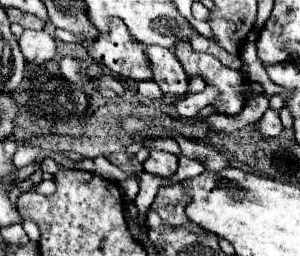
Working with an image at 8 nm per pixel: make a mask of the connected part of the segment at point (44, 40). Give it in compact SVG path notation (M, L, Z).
M23 31L19 45L31 63L47 63L55 57L55 39L47 31Z

